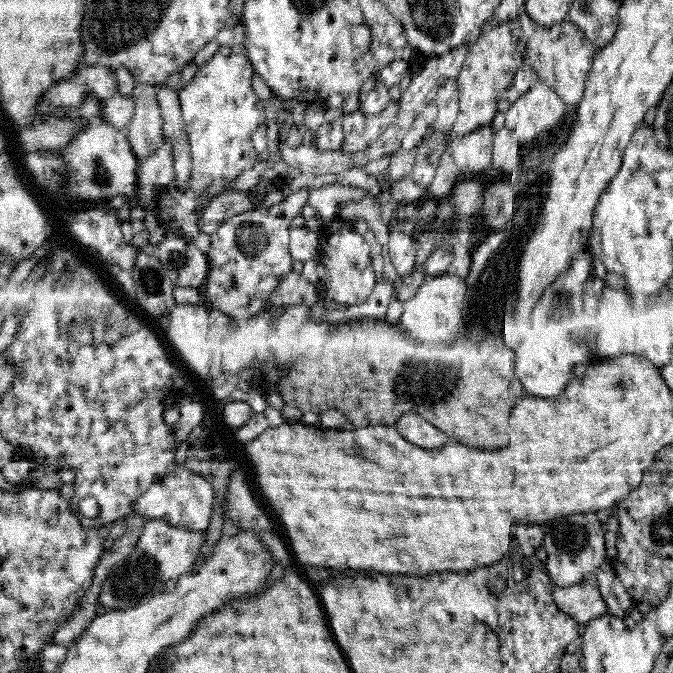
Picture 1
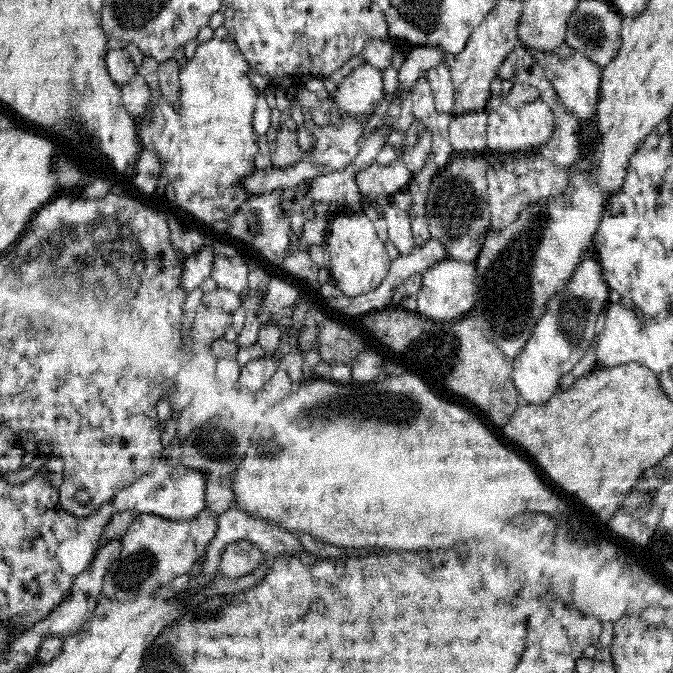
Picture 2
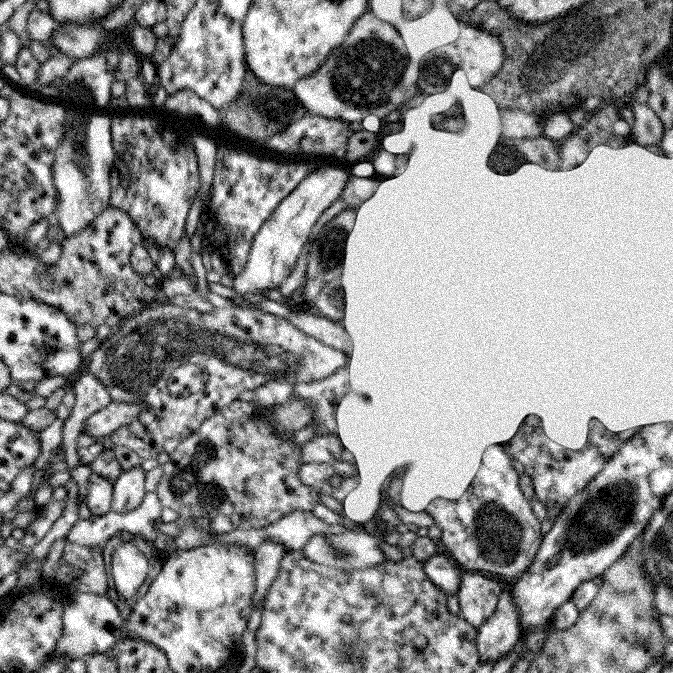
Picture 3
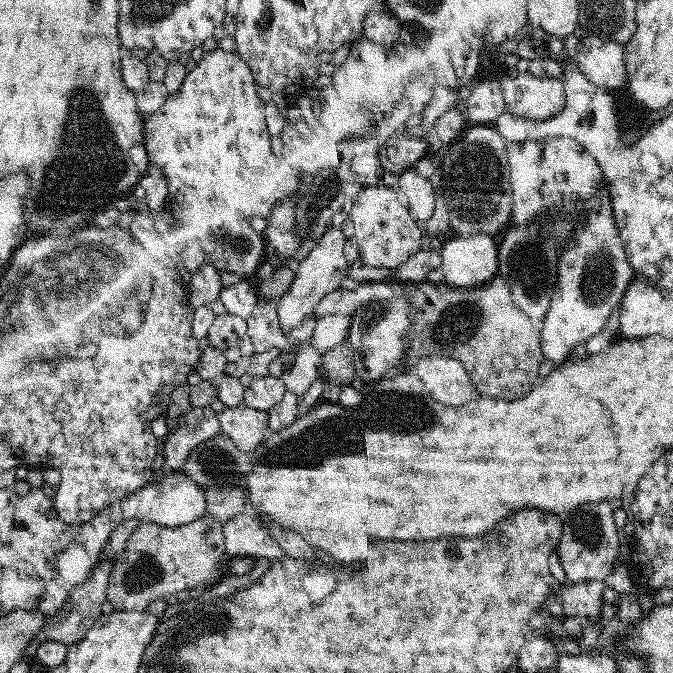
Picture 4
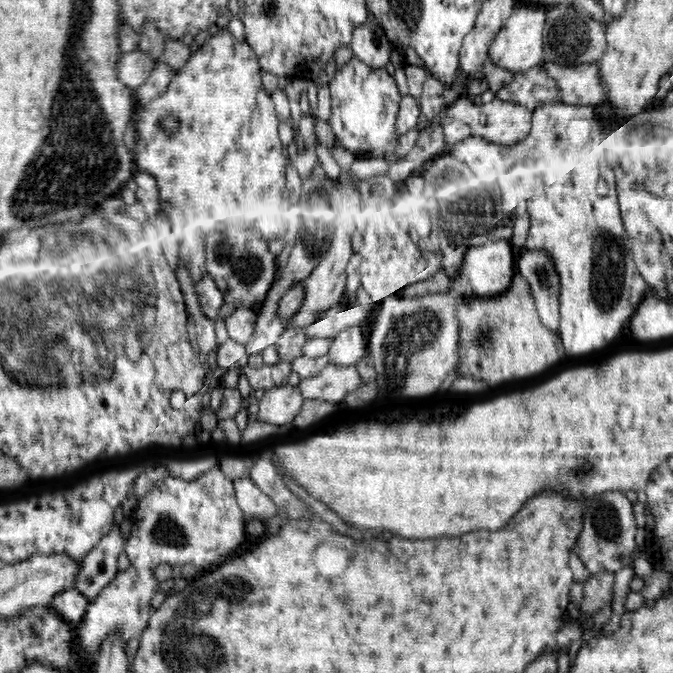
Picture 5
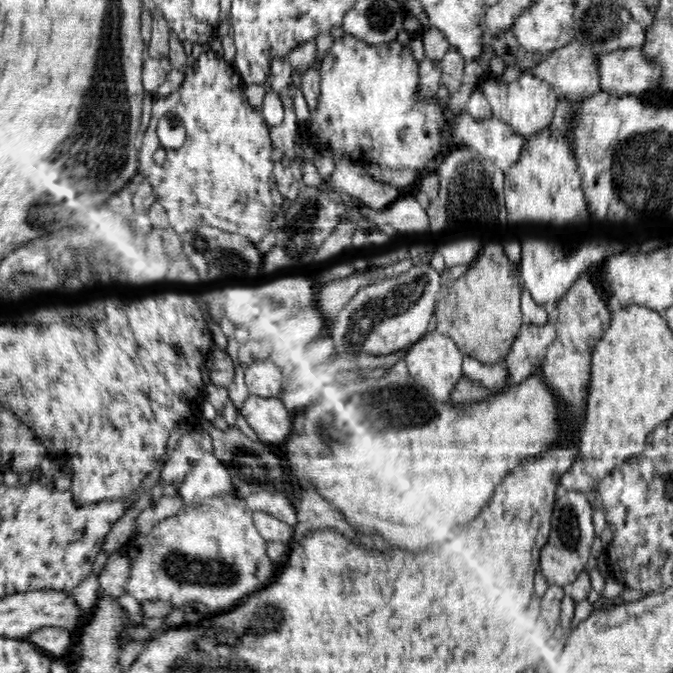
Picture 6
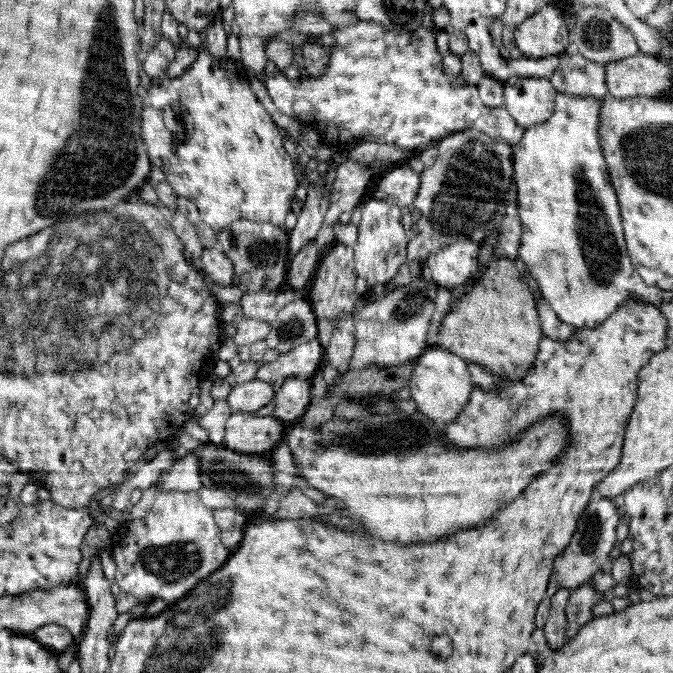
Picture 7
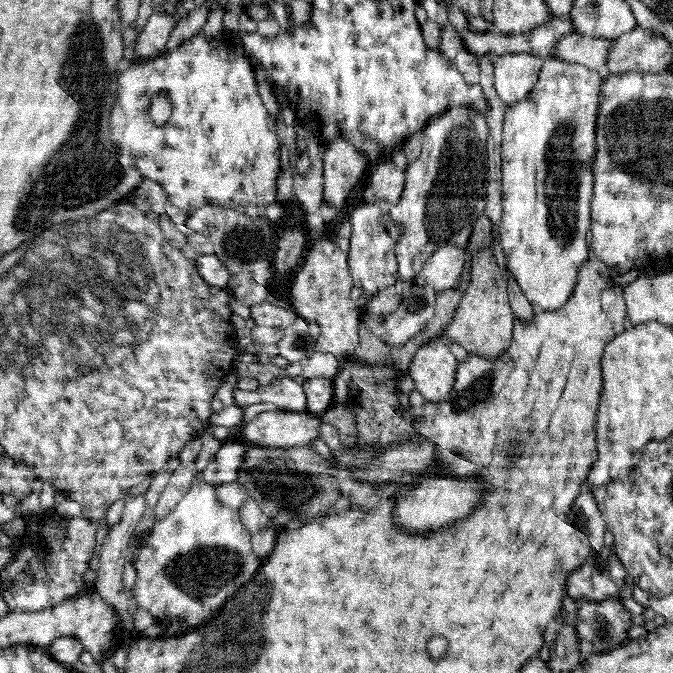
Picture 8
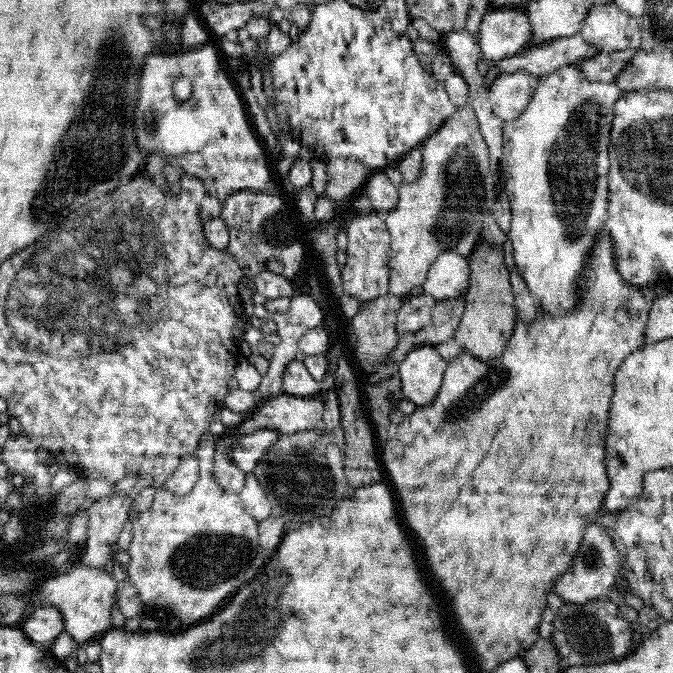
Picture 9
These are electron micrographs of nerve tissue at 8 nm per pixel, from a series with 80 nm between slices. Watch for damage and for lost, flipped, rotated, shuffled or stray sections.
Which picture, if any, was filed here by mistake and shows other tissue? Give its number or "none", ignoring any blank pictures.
3

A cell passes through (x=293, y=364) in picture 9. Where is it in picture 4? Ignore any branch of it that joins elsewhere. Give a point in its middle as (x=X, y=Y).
(x=265, y=392)

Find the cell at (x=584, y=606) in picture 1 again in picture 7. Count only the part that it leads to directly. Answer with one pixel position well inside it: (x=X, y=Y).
(x=556, y=629)

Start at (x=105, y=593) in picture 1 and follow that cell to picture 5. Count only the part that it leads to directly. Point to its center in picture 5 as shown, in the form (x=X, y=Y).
(x=202, y=522)

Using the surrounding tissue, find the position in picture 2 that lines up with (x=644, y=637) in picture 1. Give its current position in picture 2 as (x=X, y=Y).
(x=669, y=636)

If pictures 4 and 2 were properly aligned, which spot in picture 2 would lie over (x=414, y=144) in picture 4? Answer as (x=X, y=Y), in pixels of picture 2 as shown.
(x=393, y=170)

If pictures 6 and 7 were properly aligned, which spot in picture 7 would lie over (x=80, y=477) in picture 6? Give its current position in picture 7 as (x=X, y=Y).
(x=52, y=490)

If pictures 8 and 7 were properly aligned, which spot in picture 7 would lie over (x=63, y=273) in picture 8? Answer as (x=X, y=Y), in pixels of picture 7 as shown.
(x=80, y=264)

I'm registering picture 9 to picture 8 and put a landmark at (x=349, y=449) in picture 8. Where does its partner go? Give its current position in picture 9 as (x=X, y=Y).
(x=343, y=436)

